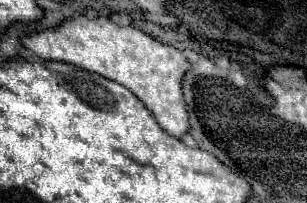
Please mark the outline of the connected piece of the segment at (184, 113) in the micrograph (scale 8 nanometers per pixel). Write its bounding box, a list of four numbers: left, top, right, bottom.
[22,16,190,136]

